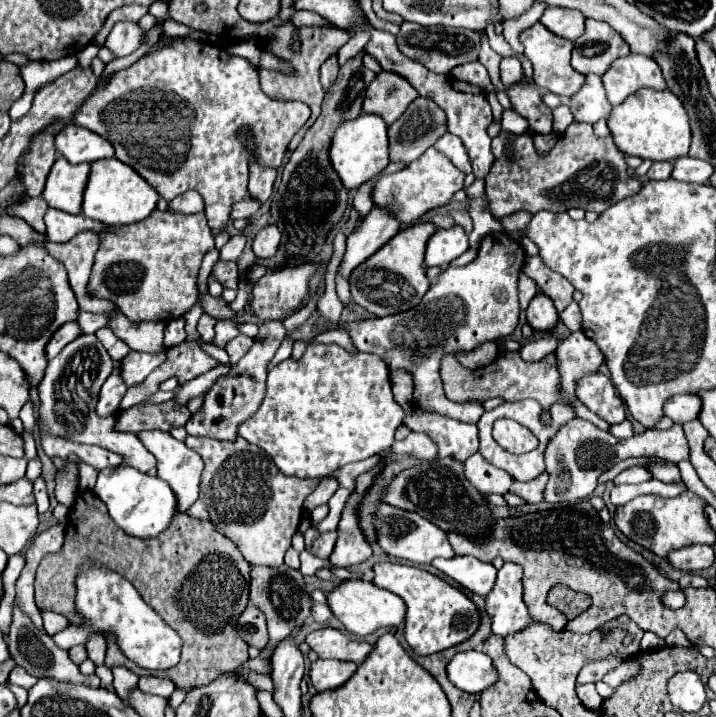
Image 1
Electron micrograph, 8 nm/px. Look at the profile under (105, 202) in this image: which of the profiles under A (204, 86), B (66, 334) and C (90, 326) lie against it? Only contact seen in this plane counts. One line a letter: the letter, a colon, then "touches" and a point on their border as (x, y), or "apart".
A: touches (139, 174)
B: apart
C: apart

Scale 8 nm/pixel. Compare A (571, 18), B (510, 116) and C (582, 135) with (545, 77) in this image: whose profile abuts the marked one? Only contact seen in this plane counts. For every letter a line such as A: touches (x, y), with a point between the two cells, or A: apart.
A: touches (555, 33)
B: apart
C: apart

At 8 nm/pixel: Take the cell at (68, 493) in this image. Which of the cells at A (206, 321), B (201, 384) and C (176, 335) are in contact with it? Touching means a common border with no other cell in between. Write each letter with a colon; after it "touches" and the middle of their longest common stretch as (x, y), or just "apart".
A: apart
B: apart
C: apart

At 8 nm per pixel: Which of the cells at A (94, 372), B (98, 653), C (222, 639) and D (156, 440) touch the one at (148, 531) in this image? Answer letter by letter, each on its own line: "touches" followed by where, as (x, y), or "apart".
A: touches (134, 468)
B: apart
C: touches (120, 527)
D: touches (172, 491)

